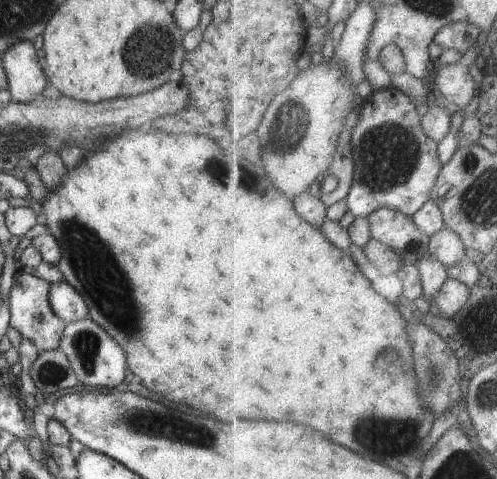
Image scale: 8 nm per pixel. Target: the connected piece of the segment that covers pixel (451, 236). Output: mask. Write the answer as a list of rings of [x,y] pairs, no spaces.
[[[446,226],[431,236],[431,252],[434,253],[448,268],[468,260],[468,246],[464,239]]]

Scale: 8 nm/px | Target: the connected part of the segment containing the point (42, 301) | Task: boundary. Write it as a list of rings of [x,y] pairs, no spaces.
[[[19,270],[8,296],[9,326],[18,330],[24,338],[28,338],[38,348],[39,352],[58,349],[59,340],[62,338],[62,333],[67,325],[51,309],[48,300],[49,290],[50,282],[34,276],[31,270]]]

